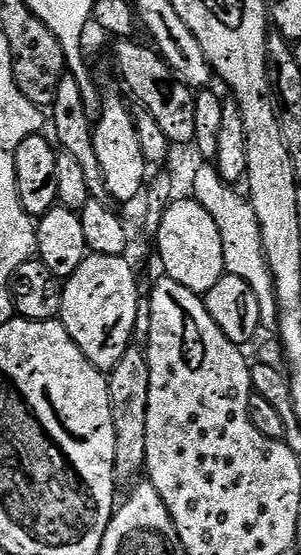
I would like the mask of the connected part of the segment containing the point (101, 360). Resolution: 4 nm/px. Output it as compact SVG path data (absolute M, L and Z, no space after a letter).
M90 252L85 255L83 264L79 264L72 276L63 282L59 321L88 362L102 372L113 370L115 364L123 360L125 353L131 349L132 342L129 341L137 326L137 274L127 259L125 256L103 256Z

